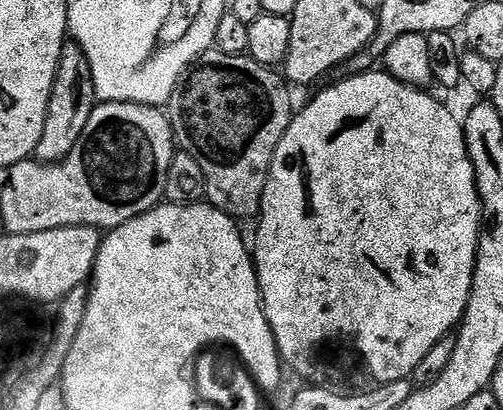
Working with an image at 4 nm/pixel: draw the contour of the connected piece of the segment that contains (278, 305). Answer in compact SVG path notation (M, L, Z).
M368 71L366 73L344 76L344 81L339 81L336 85L331 85L328 89L321 90L300 113L298 110L292 116L291 126L285 131L285 135L273 155L269 179L265 183L263 202L257 214L259 230L255 233L255 245L253 241L253 260L255 263L255 274L259 280L259 293L263 296L263 314L267 317L267 323L275 336L275 346L278 348L280 345L283 345L283 352L281 353L287 353L287 357L291 357L291 361L295 361L295 357L303 357L303 353L307 353L307 349L311 349L311 345L319 345L319 341L323 341L323 337L335 337L335 333L351 333L351 337L355 337L355 341L359 341L359 349L363 349L363 353L367 353L367 365L371 365L371 369L375 369L375 375L370 380L379 385L385 385L393 383L394 380L410 378L415 372L417 363L421 363L421 359L425 359L425 355L429 355L429 351L433 351L436 343L442 341L452 331L458 330L459 322L463 320L465 315L465 307L471 298L475 257L479 253L479 235L484 219L483 204L479 202L475 172L473 171L473 163L469 159L462 120L458 116L455 118L437 98L430 97L427 91L424 91L422 88L401 83L386 71L375 72Z

